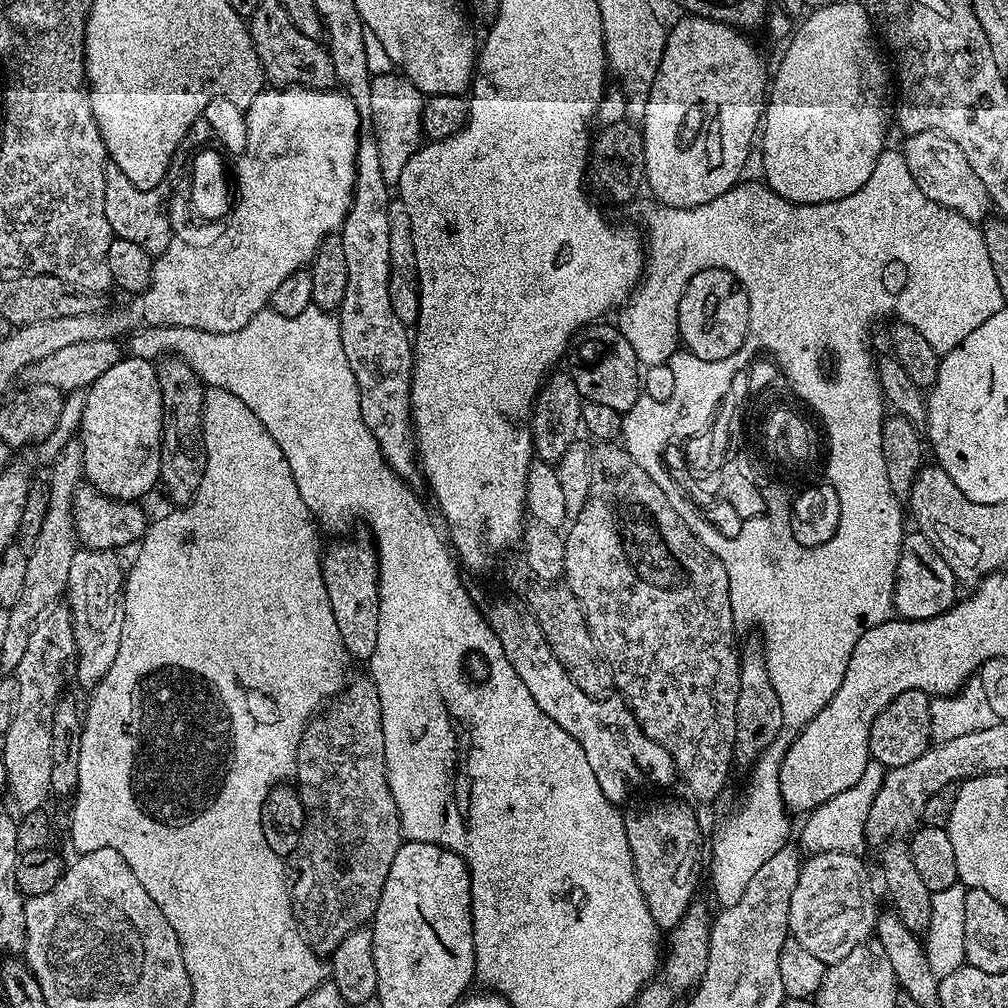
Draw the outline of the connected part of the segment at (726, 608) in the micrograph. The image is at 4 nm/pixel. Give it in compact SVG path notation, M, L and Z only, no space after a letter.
M600 442L592 448L592 457L590 458L590 490L586 498L586 506L582 506L582 510L574 519L567 525L566 535L564 536L564 557L566 558L566 566L564 567L563 579L566 581L568 589L574 594L574 598L578 598L578 602L584 611L584 617L588 623L590 634L594 638L594 642L598 646L600 656L608 663L610 670L613 672L613 682L615 684L615 691L626 701L633 714L636 716L636 721L640 724L647 736L654 742L658 742L658 746L665 748L670 755L672 755L672 763L675 771L684 779L684 784L688 787L688 792L693 796L691 799L696 800L716 800L720 796L720 791L724 788L724 783L728 780L728 771L734 768L734 749L736 746L736 707L738 706L738 690L740 689L740 653L738 651L738 643L736 644L736 632L738 633L738 625L734 614L730 610L730 582L726 578L726 566L722 566L719 558L710 550L706 550L702 546L702 542L692 533L691 523L678 511L676 513L677 505L674 503L673 497L667 496L662 489L659 488L658 483L651 480L650 475L634 462L634 458L629 454L628 449L616 442Z

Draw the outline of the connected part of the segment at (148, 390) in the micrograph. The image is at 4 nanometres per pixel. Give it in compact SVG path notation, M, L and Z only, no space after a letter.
M128 354L110 366L102 378L89 386L82 411L78 443L84 463L84 480L111 500L139 501L160 479L160 442L163 434L162 390L159 388L156 364Z

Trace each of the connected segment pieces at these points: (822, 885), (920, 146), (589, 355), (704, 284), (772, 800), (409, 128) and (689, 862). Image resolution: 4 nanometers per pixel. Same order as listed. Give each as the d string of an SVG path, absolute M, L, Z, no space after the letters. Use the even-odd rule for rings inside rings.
M818 852L800 865L794 894L790 894L788 930L810 954L822 958L827 966L846 958L854 946L873 935L877 909L872 909L864 893L864 864L854 852Z
M919 132L908 136L905 141L902 151L906 166L918 190L922 190L930 202L938 202L942 207L962 214L962 218L973 222L983 221L989 215L990 201L986 186L982 186L982 178L974 174L970 162L966 162L966 154L962 154L962 150L958 150L950 138L937 132Z
M597 322L589 324L587 328L581 328L576 333L570 345L570 360L572 356L572 381L574 386L578 386L578 394L587 402L602 402L602 406L610 406L613 410L626 413L634 402L642 395L642 365L639 358L634 354L634 346L626 342L624 335L620 333L619 327L615 323Z
M727 268L702 270L681 291L676 326L683 347L698 354L698 358L730 358L748 338L748 295Z
M778 738L751 765L749 772L752 773L744 788L744 805L725 822L724 829L712 844L712 892L720 908L735 906L742 894L746 894L750 878L754 878L759 868L789 843L790 813L784 806L780 789L780 763L788 745L787 739Z
M365 29L364 44L368 70L371 77L370 92L367 107L372 108L372 120L376 123L374 128L375 139L378 142L379 163L382 166L382 178L390 186L400 183L402 166L410 162L412 155L422 147L424 135L424 102L425 95L417 90L414 82L410 82L399 71L393 70L394 65L388 55L382 50L373 31Z
M652 804L641 812L632 808L629 812L623 813L626 838L630 846L638 886L642 890L644 901L657 928L661 930L675 928L676 923L684 917L686 910L698 896L696 887L700 884L700 824L692 813L693 805L688 804Z

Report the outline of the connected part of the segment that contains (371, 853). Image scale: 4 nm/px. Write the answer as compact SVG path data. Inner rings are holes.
M371 678L349 679L327 707L309 720L298 742L296 761L300 763L308 815L304 817L302 830L301 871L295 873L290 888L292 913L309 948L317 957L328 958L346 934L365 927L375 916L382 886L386 886L386 874L390 874L390 862L394 862L394 854L398 854L402 843L398 806L385 776L382 710Z

